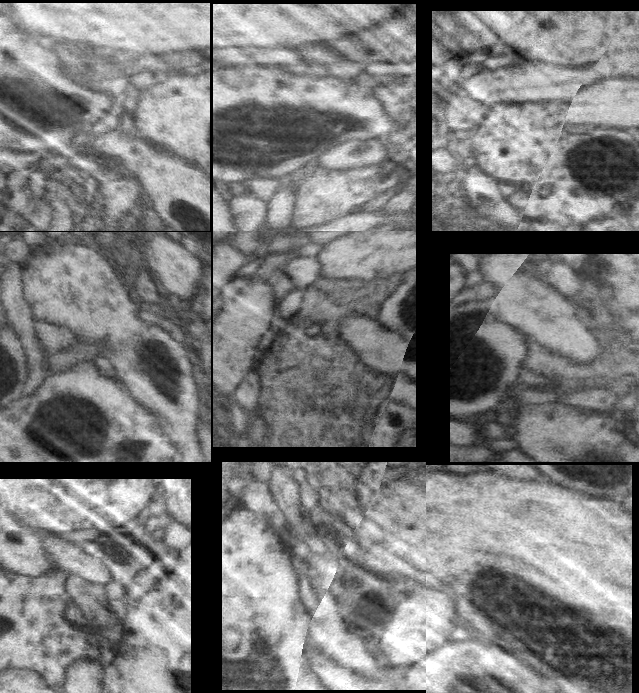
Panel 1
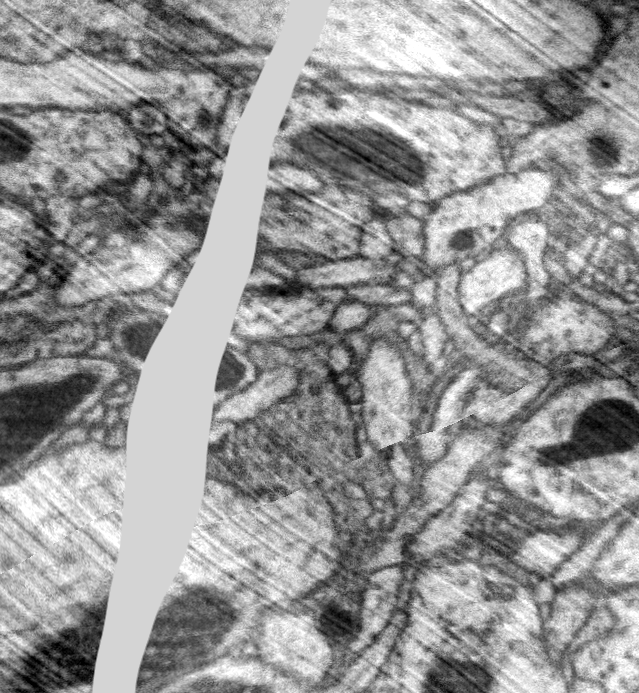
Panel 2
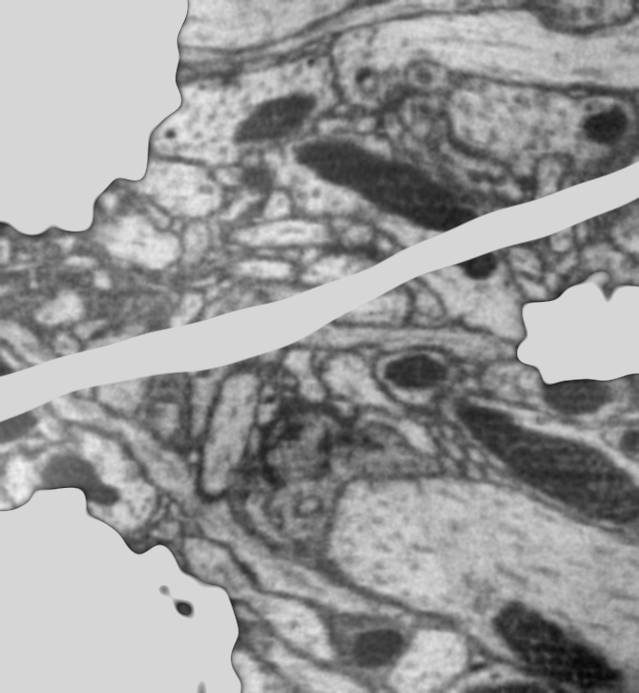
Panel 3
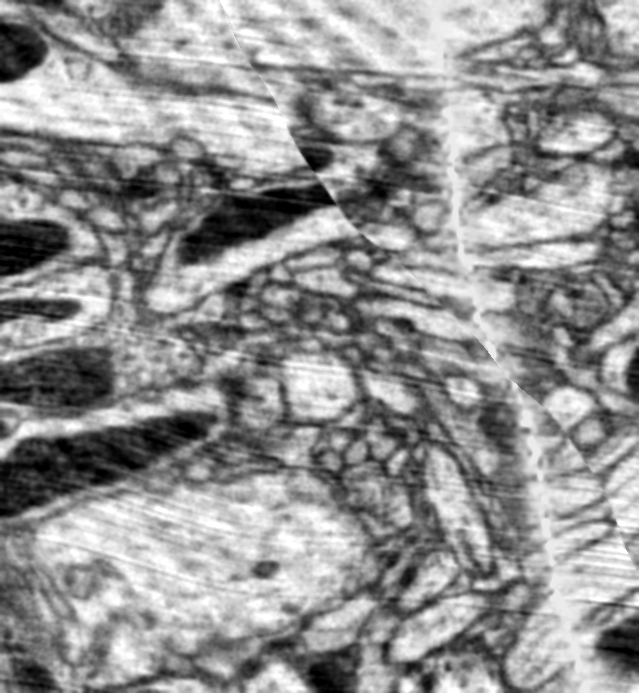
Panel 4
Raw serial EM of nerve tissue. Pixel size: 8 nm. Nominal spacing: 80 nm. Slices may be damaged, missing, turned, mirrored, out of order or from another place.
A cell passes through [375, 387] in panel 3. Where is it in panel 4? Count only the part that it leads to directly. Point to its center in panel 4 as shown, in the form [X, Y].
[319, 388]

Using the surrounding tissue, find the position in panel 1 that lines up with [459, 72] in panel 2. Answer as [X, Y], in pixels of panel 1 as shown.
[155, 40]

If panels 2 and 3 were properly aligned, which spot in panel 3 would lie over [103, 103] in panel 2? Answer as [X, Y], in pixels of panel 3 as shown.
[476, 62]

